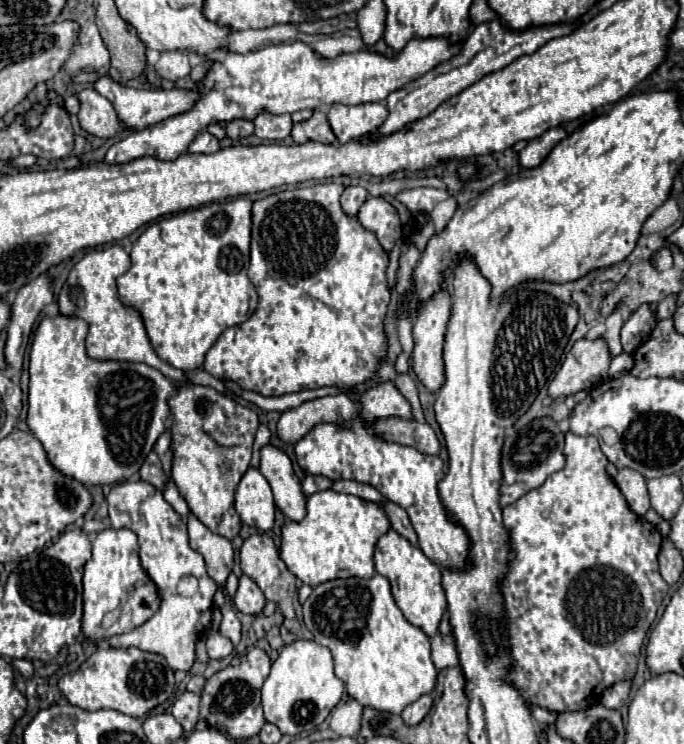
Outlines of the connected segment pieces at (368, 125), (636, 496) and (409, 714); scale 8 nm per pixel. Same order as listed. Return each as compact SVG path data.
M383 102L369 104L333 104L329 110L329 124L341 144L347 140L355 140L363 134L377 130L387 118L387 106Z
M621 468L619 474L615 476L615 484L621 488L621 492L625 494L627 498L627 504L629 508L643 516L651 506L649 506L649 492L647 492L647 486L645 486L645 478L631 470L631 468Z
M425 694L425 696L421 696L419 700L415 700L413 704L409 704L403 712L401 712L401 718L403 718L403 722L407 724L407 726L415 726L415 724L419 724L425 716L427 716L427 712L429 712L429 708L431 708L431 696L429 694Z

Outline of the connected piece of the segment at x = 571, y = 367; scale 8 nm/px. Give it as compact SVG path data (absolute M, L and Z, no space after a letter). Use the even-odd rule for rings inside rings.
M581 338L567 352L563 366L549 384L549 396L555 400L559 396L569 396L579 390L591 390L607 378L607 368L611 362L609 346L605 338L589 340Z

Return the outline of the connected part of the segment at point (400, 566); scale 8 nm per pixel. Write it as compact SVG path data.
M389 530L379 538L375 546L375 570L389 580L391 594L407 622L421 628L429 638L433 638L439 630L441 616L447 610L445 590L441 584L441 568L433 564L417 546L411 546L395 530Z

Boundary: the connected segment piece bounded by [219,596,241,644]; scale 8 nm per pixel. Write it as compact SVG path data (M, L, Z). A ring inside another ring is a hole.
M227 596L227 604L223 606L221 614L223 614L223 620L219 624L219 632L223 636L227 636L233 644L239 644L239 640L241 640L241 622L239 622L237 614L229 606L229 596Z

